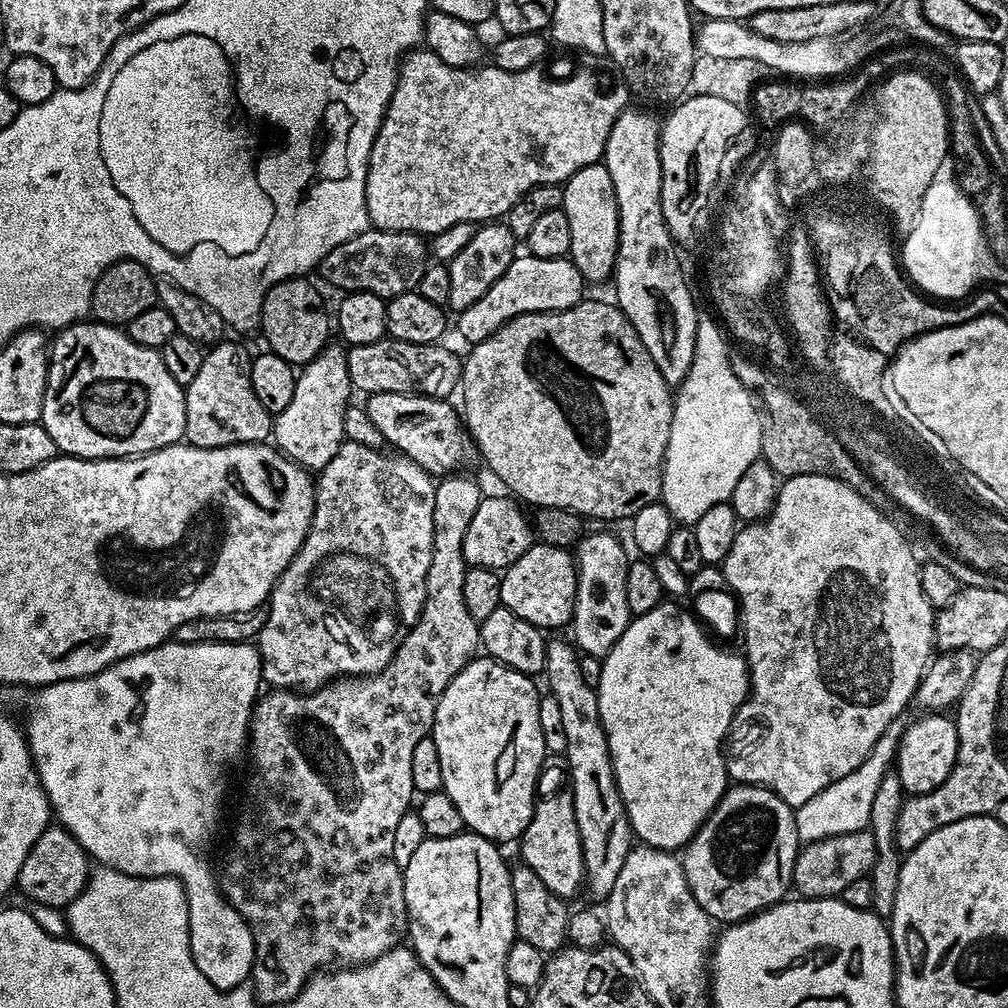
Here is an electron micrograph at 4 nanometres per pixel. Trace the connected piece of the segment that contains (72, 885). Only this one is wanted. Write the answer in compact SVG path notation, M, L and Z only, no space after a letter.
M49 826L27 854L19 872L17 889L35 905L63 909L84 889L90 875L88 864L87 852L68 831L59 826Z

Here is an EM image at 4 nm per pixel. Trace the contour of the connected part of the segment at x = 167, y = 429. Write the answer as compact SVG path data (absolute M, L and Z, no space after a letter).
M81 322L71 324L68 328L61 328L51 337L48 350L48 381L44 391L42 402L42 414L39 423L44 425L46 434L54 438L57 449L65 456L77 456L83 460L115 460L130 456L145 456L147 452L153 452L159 448L165 448L171 444L179 444L184 440L184 427L186 426L186 402L184 401L184 388L166 370L166 362L163 355L157 349L138 346L127 334L123 327L114 324L102 324L99 322Z

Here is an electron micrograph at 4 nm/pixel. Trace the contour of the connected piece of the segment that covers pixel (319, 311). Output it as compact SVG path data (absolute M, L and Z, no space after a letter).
M297 278L278 282L278 286L274 286L268 291L266 298L262 302L259 331L264 332L264 340L268 343L265 345L271 352L278 354L278 358L286 358L286 362L290 362L294 366L303 366L310 363L318 353L329 347L330 344L330 340L328 340L330 312L324 309L324 300L320 297L320 292L310 281L311 279L308 278Z

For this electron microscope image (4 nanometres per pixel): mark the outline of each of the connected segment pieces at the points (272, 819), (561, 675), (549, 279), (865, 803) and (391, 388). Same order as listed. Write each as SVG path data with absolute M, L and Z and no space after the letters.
M448 474L437 483L436 493L434 494L434 546L432 547L432 565L428 571L428 581L426 582L426 594L428 597L424 599L424 608L420 612L418 622L410 630L410 634L406 634L406 638L402 642L402 646L398 646L398 650L394 654L394 658L380 672L375 672L373 676L346 676L337 678L324 685L323 688L315 690L268 690L257 699L256 707L252 709L252 723L250 725L250 752L252 748L252 777L248 780L248 801L244 804L244 813L240 816L240 821L236 824L236 833L232 836L232 849L228 852L228 857L224 860L224 873L219 873L218 879L224 897L231 902L238 910L238 914L242 914L242 918L250 926L252 937L254 938L254 946L256 947L256 960L252 964L252 974L250 977L251 983L254 985L256 999L261 1005L264 1004L284 1004L296 997L304 985L321 971L325 966L333 960L333 965L336 966L355 966L357 964L368 964L374 958L378 958L382 954L386 954L391 948L397 947L405 939L408 931L408 911L406 910L406 894L404 893L404 874L402 866L398 862L394 862L392 855L394 854L394 830L398 830L398 822L402 822L405 812L409 811L408 804L414 800L414 789L412 787L412 779L410 778L410 761L414 754L414 746L418 746L418 742L422 742L422 738L429 735L432 731L432 723L434 722L434 714L438 710L438 698L442 698L442 694L446 690L446 686L450 686L453 678L464 669L470 661L477 659L478 653L481 651L482 645L480 642L480 625L475 618L470 614L470 610L466 610L466 598L462 598L462 582L466 578L469 565L464 563L463 542L466 538L466 526L470 526L470 518L474 518L474 510L478 510L482 499L482 491L471 480L470 477L464 476L468 474Z
M548 640L543 675L548 676L547 691L558 698L562 723L566 729L566 759L572 771L570 791L574 802L574 818L578 822L578 834L582 842L586 892L588 888L594 899L604 902L610 890L614 890L614 881L622 870L622 862L626 862L626 854L634 846L634 837L624 809L624 800L614 778L608 739L600 721L596 689L590 682L586 682L586 678L582 678L577 649L565 640Z
M531 254L517 255L511 266L464 312L455 317L456 328L460 336L468 340L469 345L482 342L490 338L504 324L509 324L515 316L525 316L527 312L561 312L572 308L585 299L586 281L571 259L538 258Z
M897 718L890 722L890 726L886 726L878 742L874 742L870 754L862 762L862 766L858 766L858 770L850 770L846 778L838 778L838 782L826 786L826 790L822 790L815 798L807 800L803 806L795 809L796 829L801 842L813 844L822 838L863 832L869 827L868 819L874 806L874 794L884 775L893 767L896 750L900 747L900 738L906 727L905 721L902 721L903 719Z
M385 338L378 342L370 342L366 346L351 345L348 353L348 373L353 389L357 393L371 394L374 392L410 392L418 396L434 396L437 398L451 397L451 392L457 391L462 371L462 360L455 356L448 348L443 348L443 343L415 344Z

